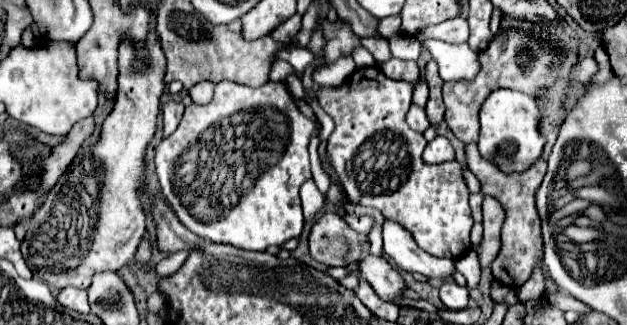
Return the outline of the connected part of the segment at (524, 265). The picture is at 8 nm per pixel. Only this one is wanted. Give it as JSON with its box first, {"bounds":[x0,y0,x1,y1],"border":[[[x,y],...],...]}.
{"bounds":[465,143,547,287],"border":[[[475,143],[465,145],[465,151],[467,151],[467,165],[469,165],[471,173],[481,181],[481,193],[493,195],[495,199],[499,199],[507,213],[507,219],[505,219],[503,231],[501,231],[501,251],[491,265],[493,277],[497,281],[501,281],[503,285],[519,287],[529,279],[531,269],[537,263],[541,263],[541,259],[543,259],[541,221],[539,221],[539,215],[535,209],[535,191],[539,189],[539,185],[547,173],[547,161],[539,159],[523,173],[503,173],[493,163],[489,163],[487,159],[483,159],[479,155]]]}

